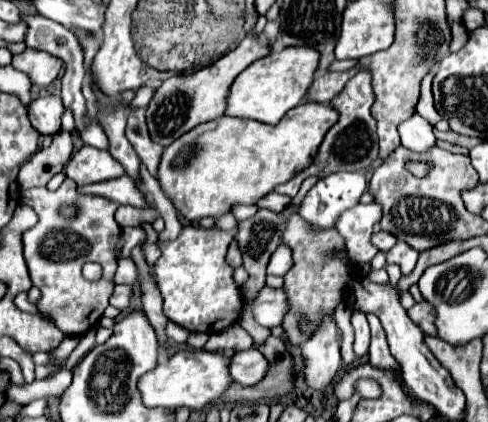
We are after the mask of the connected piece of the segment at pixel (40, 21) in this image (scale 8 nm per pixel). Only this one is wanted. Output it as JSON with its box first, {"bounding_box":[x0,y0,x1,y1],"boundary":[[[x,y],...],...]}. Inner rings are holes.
{"bounding_box":[23,16,85,124],"boundary":[[[23,16],[23,20],[29,24],[29,32],[25,36],[25,44],[35,50],[45,50],[57,58],[63,60],[65,64],[65,74],[61,78],[61,100],[63,106],[73,112],[75,124],[83,124],[83,94],[81,94],[81,84],[85,80],[85,68],[83,68],[83,50],[79,48],[79,40],[71,28],[65,28],[63,24],[49,20],[45,16]]]}

